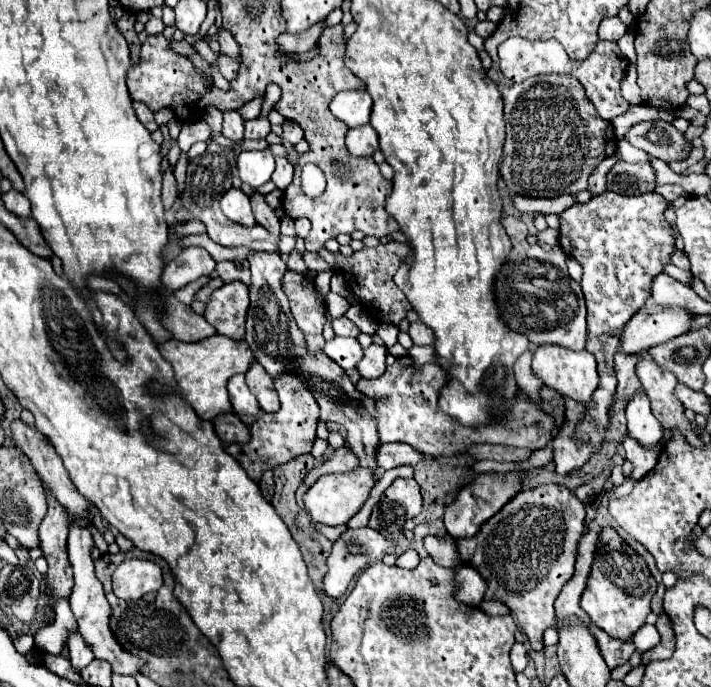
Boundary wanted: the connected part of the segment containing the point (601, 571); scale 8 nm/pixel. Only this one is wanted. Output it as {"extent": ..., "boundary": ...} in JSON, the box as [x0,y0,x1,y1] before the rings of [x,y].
{"extent":[581,530,657,642],"boundary":[[[601,530],[601,546],[589,574],[585,594],[581,596],[581,608],[589,614],[591,624],[607,632],[611,638],[631,642],[633,634],[645,626],[645,618],[651,612],[651,596],[657,590],[657,582],[651,576],[645,560],[629,548],[615,530]]]}

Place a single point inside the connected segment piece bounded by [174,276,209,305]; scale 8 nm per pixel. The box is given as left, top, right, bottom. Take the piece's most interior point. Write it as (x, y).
(186, 294)

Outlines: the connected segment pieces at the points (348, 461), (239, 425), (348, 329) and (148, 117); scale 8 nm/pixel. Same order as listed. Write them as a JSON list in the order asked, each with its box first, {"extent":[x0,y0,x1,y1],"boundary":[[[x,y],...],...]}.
[{"extent":[303,448,359,486],"boundary":[[[339,448],[327,460],[323,460],[313,470],[309,470],[309,474],[303,478],[303,484],[311,486],[325,472],[345,472],[345,470],[353,470],[357,464],[359,464],[359,460],[357,460],[357,456],[349,448]]]},{"extent":[213,414,251,444],"boundary":[[[221,414],[213,420],[215,424],[215,432],[217,436],[225,442],[225,444],[231,444],[231,442],[249,442],[251,440],[251,432],[249,432],[249,426],[243,424],[237,414]]]},{"extent":[331,316,359,336],"boundary":[[[345,316],[341,318],[331,318],[331,326],[333,326],[333,332],[339,334],[339,336],[357,336],[359,330],[355,324],[351,324]]]},{"extent":[133,102,159,132],"boundary":[[[133,102],[133,108],[135,108],[135,114],[137,114],[137,118],[143,122],[143,126],[147,128],[147,130],[151,130],[151,132],[155,132],[159,126],[157,126],[157,122],[155,122],[155,114],[143,104],[143,102]]]}]

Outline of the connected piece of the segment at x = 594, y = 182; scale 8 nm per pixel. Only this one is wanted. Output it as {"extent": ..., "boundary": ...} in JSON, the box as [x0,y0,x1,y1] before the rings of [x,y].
{"extent":[589,156,619,196],"boundary":[[[609,156],[609,158],[605,158],[605,160],[593,170],[593,174],[591,174],[591,178],[589,178],[589,192],[591,192],[593,196],[605,192],[605,174],[611,170],[611,166],[613,166],[615,162],[619,162],[619,156]]]}

